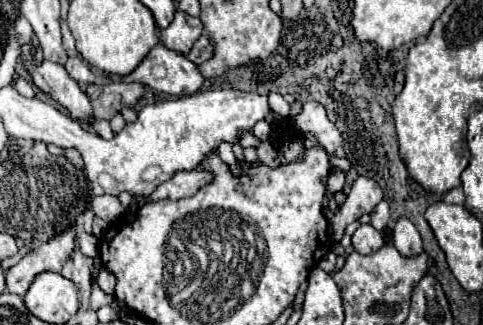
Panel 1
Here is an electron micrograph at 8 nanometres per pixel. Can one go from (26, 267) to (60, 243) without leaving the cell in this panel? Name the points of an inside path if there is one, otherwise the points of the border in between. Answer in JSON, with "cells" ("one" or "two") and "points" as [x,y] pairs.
{"cells":"one","points":[[41,256]]}

